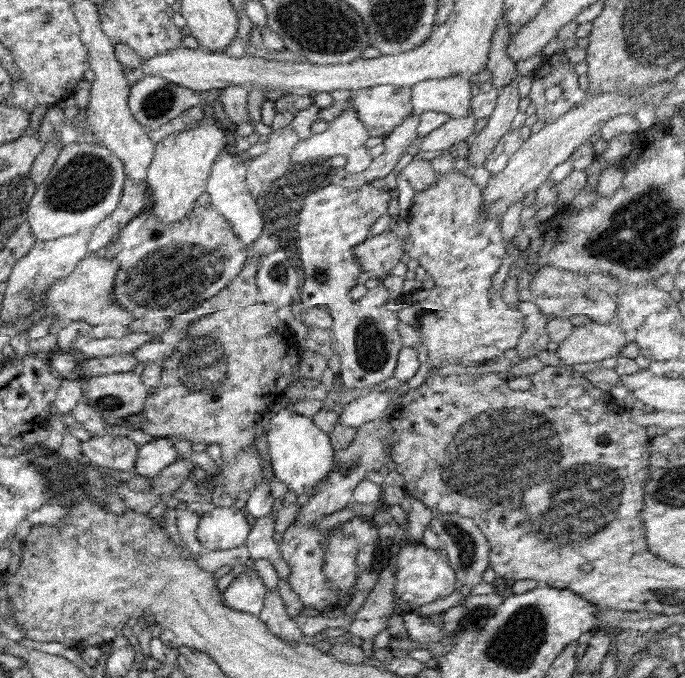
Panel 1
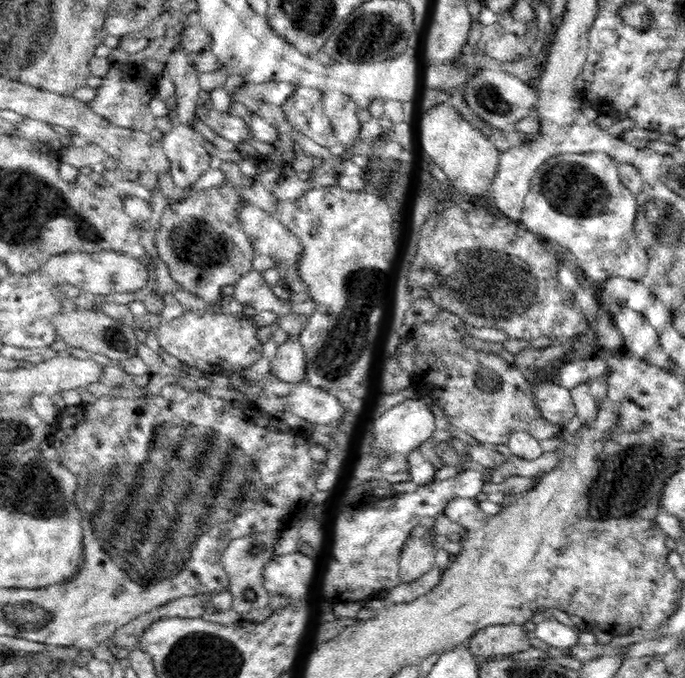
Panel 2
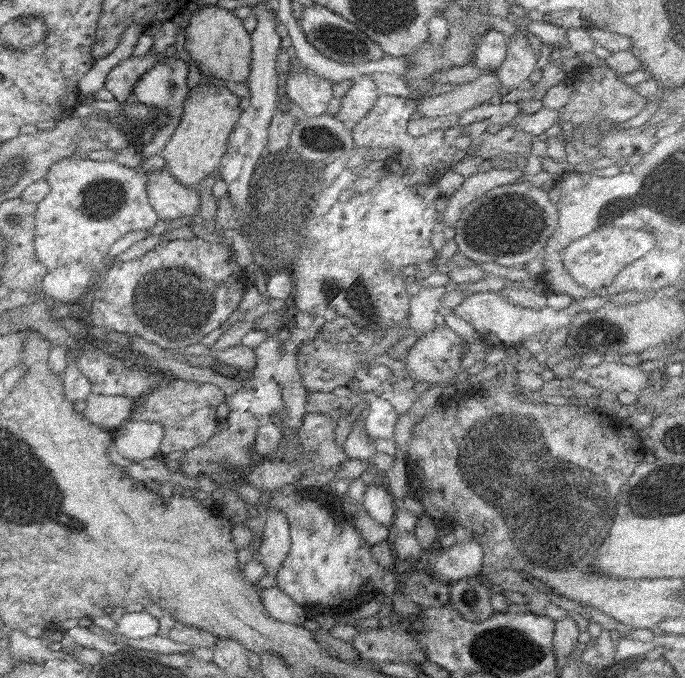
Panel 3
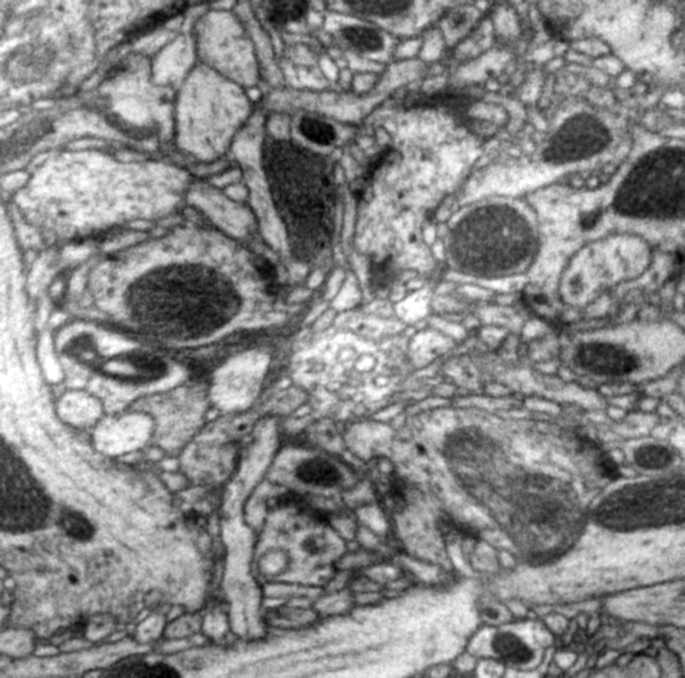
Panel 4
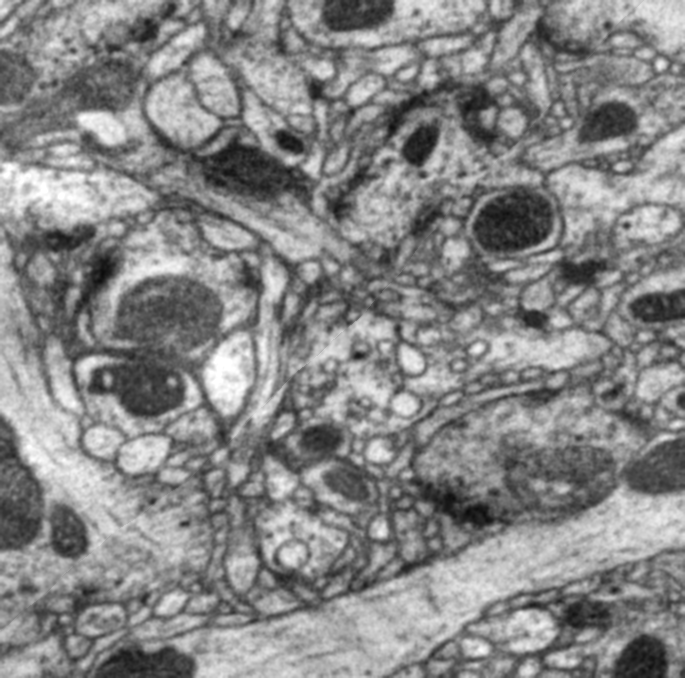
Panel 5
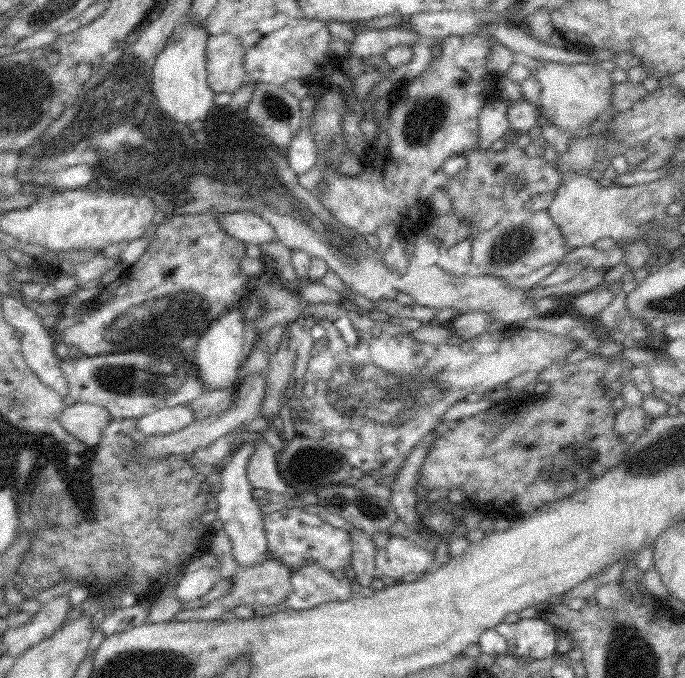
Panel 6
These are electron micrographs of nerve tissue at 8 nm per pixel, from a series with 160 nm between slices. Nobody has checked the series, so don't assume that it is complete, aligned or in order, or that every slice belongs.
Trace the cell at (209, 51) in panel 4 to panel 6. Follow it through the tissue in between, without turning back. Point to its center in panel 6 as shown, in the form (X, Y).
(227, 72)

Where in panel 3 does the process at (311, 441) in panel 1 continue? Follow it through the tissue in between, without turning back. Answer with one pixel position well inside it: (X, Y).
(263, 396)

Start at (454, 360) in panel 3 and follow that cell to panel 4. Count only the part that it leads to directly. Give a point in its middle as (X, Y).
(424, 347)

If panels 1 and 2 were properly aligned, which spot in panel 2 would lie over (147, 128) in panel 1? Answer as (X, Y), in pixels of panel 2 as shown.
(508, 136)

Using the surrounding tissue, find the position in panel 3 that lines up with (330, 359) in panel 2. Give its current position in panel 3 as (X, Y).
(386, 332)

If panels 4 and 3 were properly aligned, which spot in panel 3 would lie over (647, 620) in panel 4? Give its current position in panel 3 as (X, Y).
(669, 610)

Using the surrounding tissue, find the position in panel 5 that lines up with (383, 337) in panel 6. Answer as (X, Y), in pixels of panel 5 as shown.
(389, 314)

